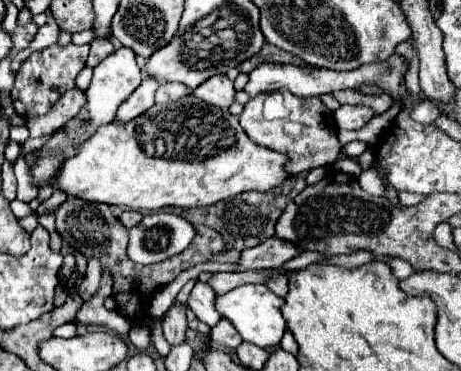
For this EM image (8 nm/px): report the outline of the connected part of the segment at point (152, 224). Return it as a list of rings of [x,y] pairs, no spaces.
[[[147,214],[129,230],[127,258],[137,264],[161,262],[181,254],[191,244],[193,236],[193,226],[175,214]]]

